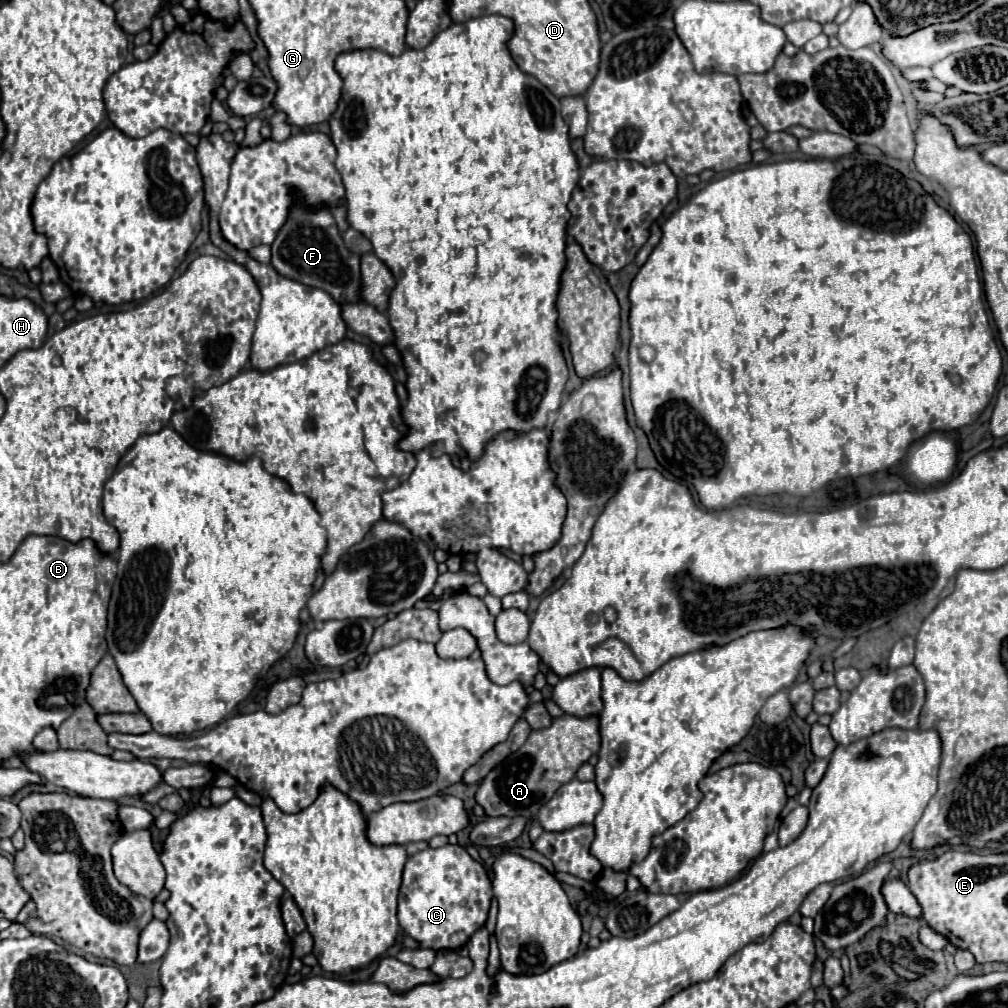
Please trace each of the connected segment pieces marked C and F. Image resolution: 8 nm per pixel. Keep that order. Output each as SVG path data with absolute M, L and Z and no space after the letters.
M444 845L438 849L426 849L412 855L406 861L402 887L398 895L398 925L412 939L420 943L418 949L434 949L434 951L456 951L468 943L472 933L484 927L488 919L488 911L492 905L492 881L486 873L486 867L474 861L468 851L460 845Z
M294 207L286 225L280 229L276 241L272 243L272 265L280 275L308 287L322 289L330 293L338 303L362 301L360 257L346 249L336 221L328 209L310 211L308 207Z

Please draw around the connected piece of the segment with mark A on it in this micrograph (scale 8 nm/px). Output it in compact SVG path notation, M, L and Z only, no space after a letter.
M560 715L552 719L552 725L546 729L532 731L528 741L510 757L506 757L496 769L488 773L488 777L480 783L480 799L476 793L476 801L484 807L488 817L534 817L538 809L552 799L560 785L572 781L582 763L586 763L600 749L600 733L598 733L598 715L590 717L574 717Z

